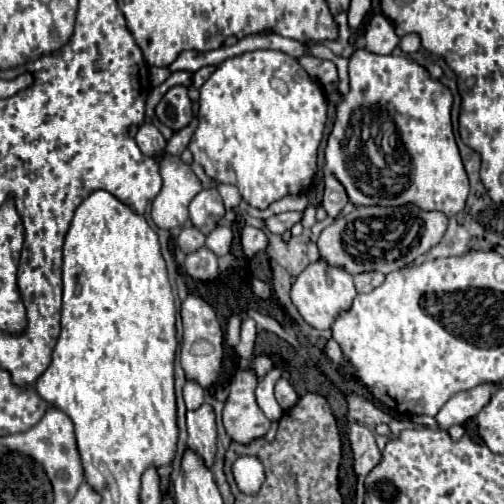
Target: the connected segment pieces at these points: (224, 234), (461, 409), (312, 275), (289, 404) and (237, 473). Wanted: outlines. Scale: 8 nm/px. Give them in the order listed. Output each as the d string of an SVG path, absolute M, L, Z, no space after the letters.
M217 226L215 230L211 230L207 234L207 242L205 246L209 250L213 250L217 256L225 256L231 250L231 242L233 242L233 232L227 226Z
M487 382L475 386L473 390L463 390L461 394L455 394L449 402L445 402L445 406L435 416L439 428L447 430L453 424L463 424L469 418L477 416L489 404L489 398L493 396L495 390L497 386L493 382Z
M315 260L311 262L295 280L291 288L291 300L297 306L299 314L303 320L317 328L317 330L327 330L331 328L333 320L337 318L339 310L345 310L351 306L351 300L355 298L355 286L353 286L353 276L341 268L341 266L329 266L325 260Z
M284 377L275 384L274 392L275 398L277 398L277 402L279 402L279 406L281 406L283 410L293 408L295 402L297 402L297 398L299 398L297 392L293 390L293 386L291 386L289 381Z
M241 456L233 462L233 476L243 494L257 494L265 480L265 470L257 456Z

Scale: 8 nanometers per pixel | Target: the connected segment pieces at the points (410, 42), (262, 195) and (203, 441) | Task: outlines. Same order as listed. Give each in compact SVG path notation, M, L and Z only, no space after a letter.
M407 34L401 38L401 50L405 54L411 54L411 52L417 52L421 48L421 38L417 38L417 34Z
M255 50L227 58L205 80L199 90L199 126L189 142L193 160L217 182L237 186L239 194L253 208L265 210L287 194L299 194L315 176L317 150L327 122L327 98L323 88L289 54L277 50Z
M201 404L201 408L187 412L187 432L189 432L189 448L193 448L207 466L213 464L215 458L215 444L217 444L217 432L215 432L215 412L211 404Z

